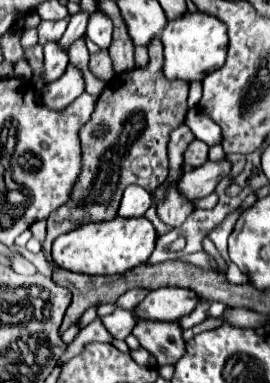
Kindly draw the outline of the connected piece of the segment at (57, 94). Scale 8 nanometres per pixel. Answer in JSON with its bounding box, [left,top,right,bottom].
[40,64,84,108]

